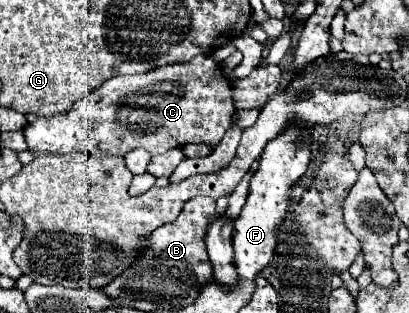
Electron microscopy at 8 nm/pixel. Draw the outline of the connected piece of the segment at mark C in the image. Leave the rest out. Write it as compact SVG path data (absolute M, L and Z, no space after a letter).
M196 56L186 64L172 64L154 68L146 74L134 76L114 76L86 98L78 100L70 112L58 114L52 118L36 118L30 126L22 128L24 140L32 152L46 154L70 154L70 152L96 152L104 150L114 156L124 156L130 150L144 148L152 156L164 154L176 146L188 142L204 142L216 146L224 132L232 126L232 116L236 108L232 102L232 86L222 76L222 70L210 56Z

